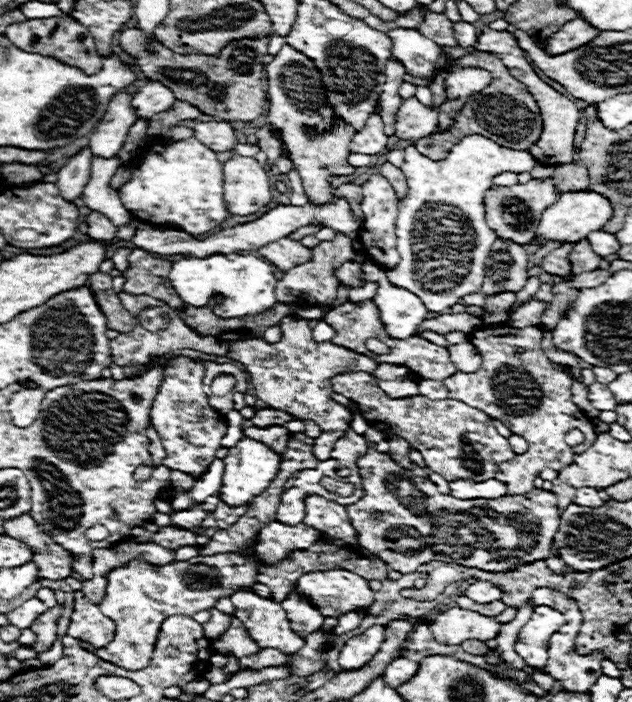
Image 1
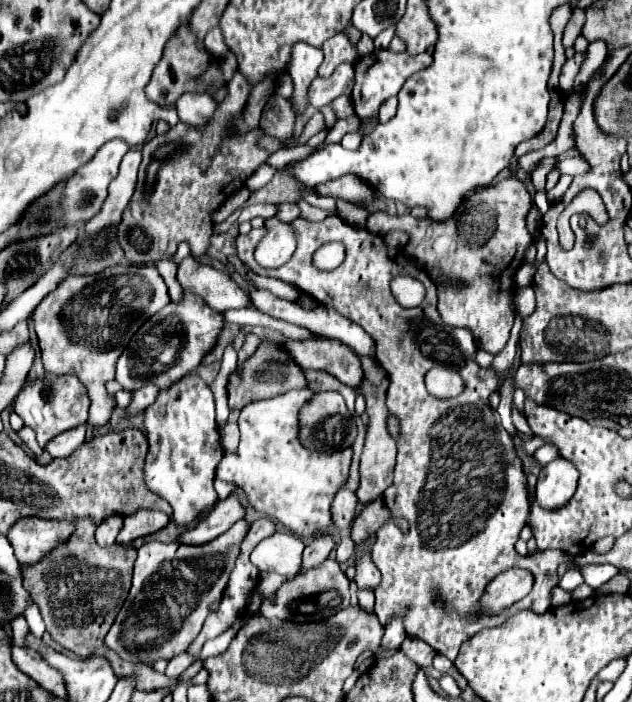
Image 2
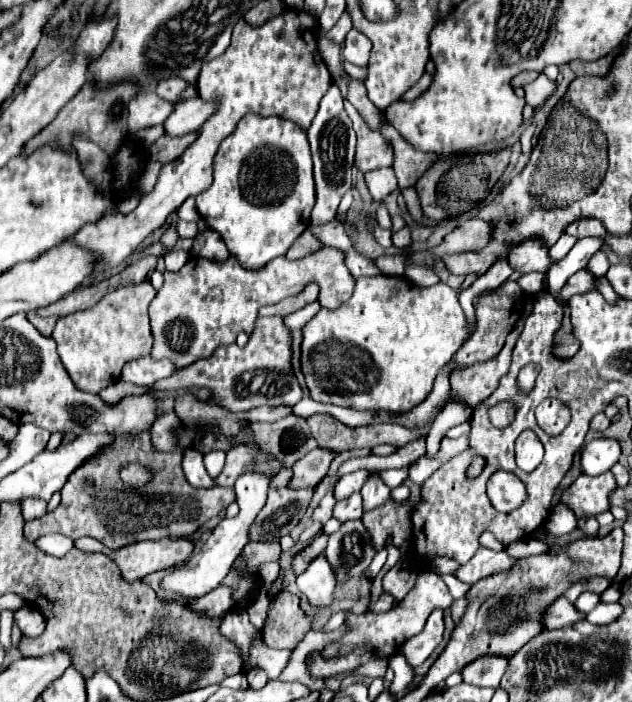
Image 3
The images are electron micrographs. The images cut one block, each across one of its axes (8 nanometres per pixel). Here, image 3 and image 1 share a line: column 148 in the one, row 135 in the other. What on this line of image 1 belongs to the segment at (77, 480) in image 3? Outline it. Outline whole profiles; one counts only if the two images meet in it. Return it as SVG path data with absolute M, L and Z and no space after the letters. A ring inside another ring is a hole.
M518 82L518 100L506 96L506 94L474 94L460 116L456 118L456 126L444 134L434 134L428 138L422 138L422 142L414 142L416 150L432 160L442 160L450 152L450 148L460 142L468 134L482 134L500 146L512 148L512 150L528 150L534 142L538 142L542 134L542 118L540 118L540 108L534 100L534 96L526 90L524 84ZM484 122L484 124L480 124ZM488 132L488 134L484 134Z

